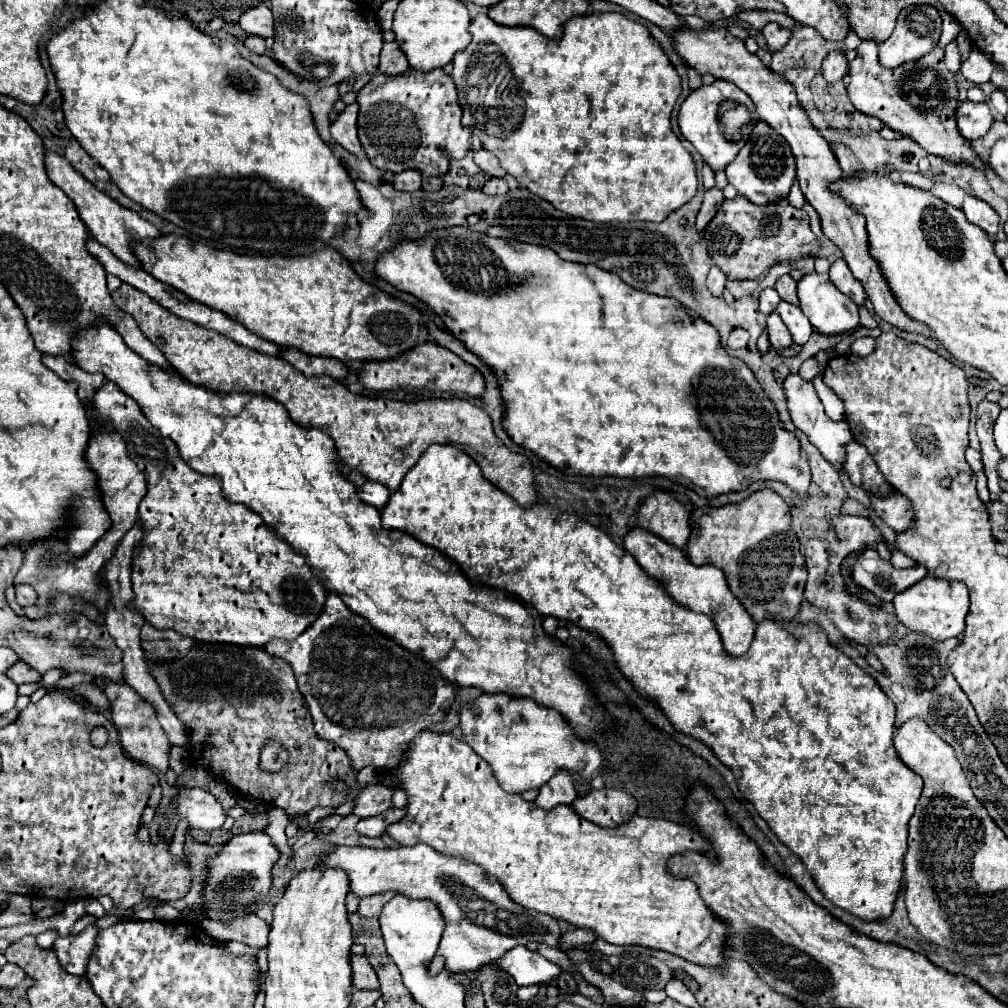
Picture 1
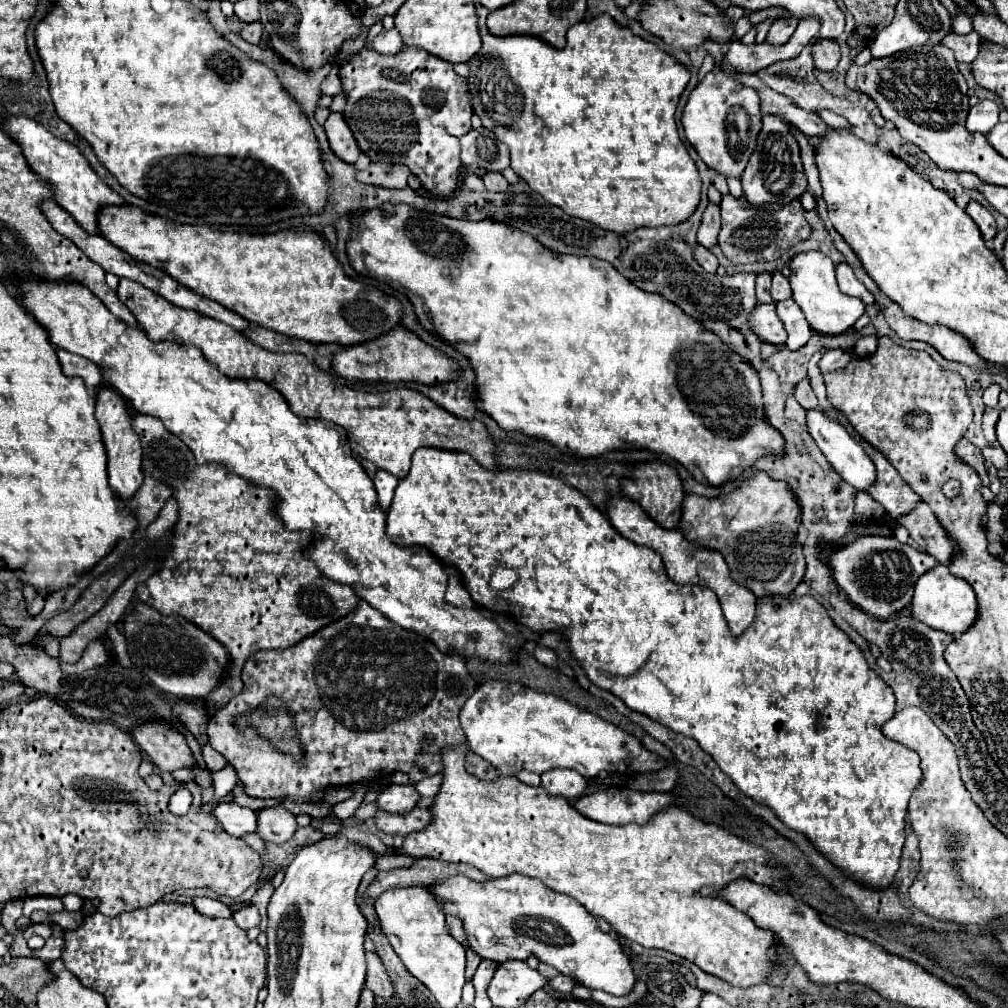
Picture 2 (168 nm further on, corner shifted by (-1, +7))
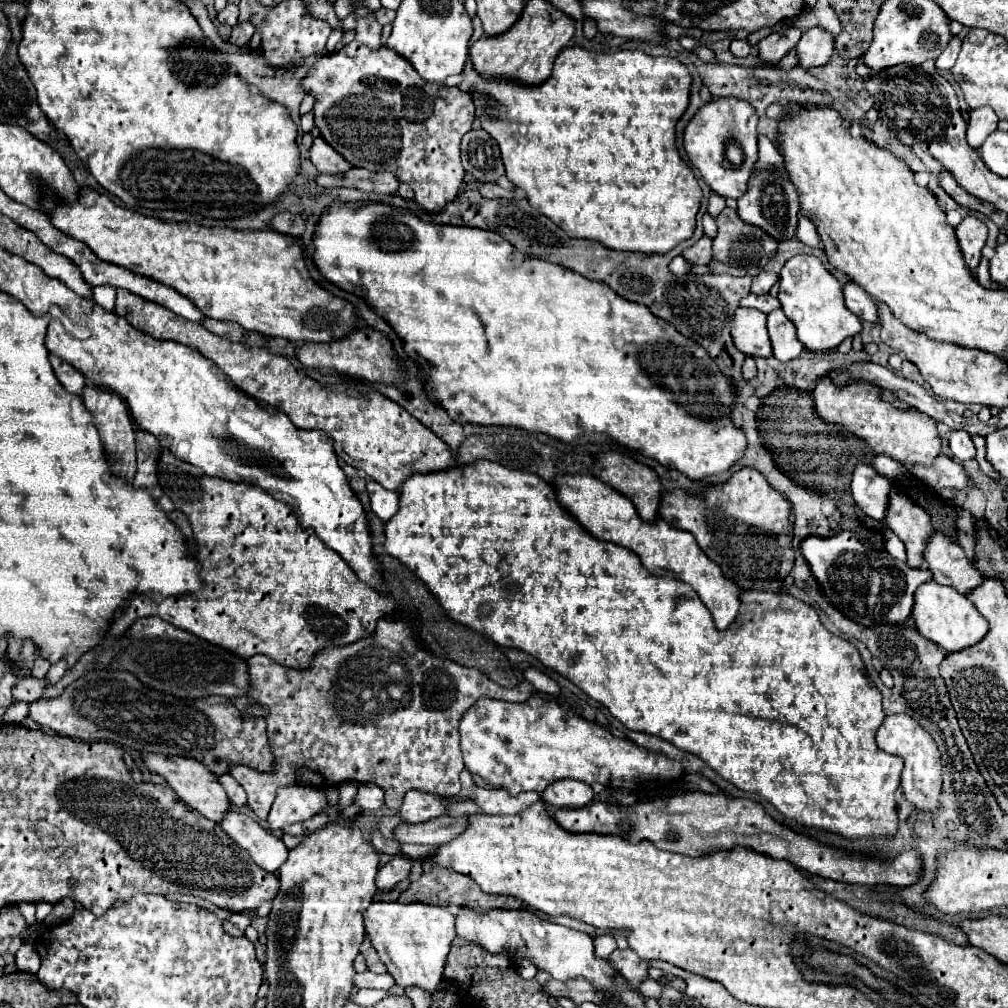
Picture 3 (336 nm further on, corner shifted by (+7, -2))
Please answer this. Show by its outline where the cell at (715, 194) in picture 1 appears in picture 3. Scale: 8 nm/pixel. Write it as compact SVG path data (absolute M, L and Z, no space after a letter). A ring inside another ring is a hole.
M703 236L697 244L693 244L691 248L687 248L681 254L689 264L709 264L709 260L713 258L713 250L711 250L711 238Z

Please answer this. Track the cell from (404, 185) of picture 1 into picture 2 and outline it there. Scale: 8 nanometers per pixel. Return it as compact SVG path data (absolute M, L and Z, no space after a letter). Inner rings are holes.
M371 163L367 169L357 173L357 179L363 183L389 187L389 189L401 189L407 185L411 171L405 165L391 165L391 163Z

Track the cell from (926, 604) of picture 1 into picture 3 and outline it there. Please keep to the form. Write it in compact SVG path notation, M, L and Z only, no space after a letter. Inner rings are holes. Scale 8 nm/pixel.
M935 580L917 588L913 618L917 622L917 630L921 632L921 636L927 640L933 640L947 654L981 642L989 630L987 620L979 614L979 610L975 608L975 604L969 598L961 596L957 590L953 590L949 586L937 584Z

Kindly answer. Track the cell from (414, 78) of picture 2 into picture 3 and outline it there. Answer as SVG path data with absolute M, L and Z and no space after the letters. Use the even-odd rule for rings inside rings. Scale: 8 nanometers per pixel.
M357 40L345 44L339 52L335 54L327 54L327 56L321 56L309 70L307 74L303 76L301 80L301 86L305 90L305 94L311 94L315 98L315 106L313 106L313 116L315 116L315 126L319 128L321 132L321 138L331 146L335 148L349 164L353 164L355 168L367 168L371 172L393 172L397 176L399 182L407 182L413 190L415 190L415 202L419 202L425 210L429 212L439 212L441 208L445 208L445 204L449 204L457 194L459 194L459 188L461 188L461 182L463 182L463 166L461 166L461 158L459 158L459 146L461 146L461 138L471 130L473 126L473 120L475 120L475 104L471 100L471 96L459 88L441 88L437 84L425 84L421 80L421 76L415 72L415 68L403 58L399 56L397 52L393 52L391 48L387 46L381 46L377 50L371 50L369 46L365 44L357 44Z

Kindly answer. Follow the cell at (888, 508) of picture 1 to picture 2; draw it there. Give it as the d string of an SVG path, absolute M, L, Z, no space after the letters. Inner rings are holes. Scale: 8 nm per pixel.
M919 501L913 511L897 517L897 525L905 527L919 549L933 555L939 563L945 565L951 559L953 543L925 501Z

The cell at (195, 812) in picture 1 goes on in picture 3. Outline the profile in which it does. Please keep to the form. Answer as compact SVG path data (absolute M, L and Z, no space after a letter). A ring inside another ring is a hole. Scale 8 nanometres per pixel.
M229 812L221 822L221 828L235 840L239 848L245 848L253 862L267 872L277 872L287 860L287 846L273 830L261 826L247 814Z

